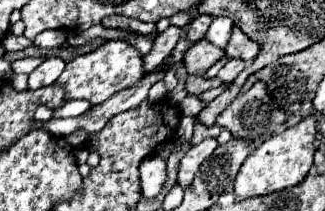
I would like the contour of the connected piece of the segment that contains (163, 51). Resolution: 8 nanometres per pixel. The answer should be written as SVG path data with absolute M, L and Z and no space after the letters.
M170 25L166 31L162 31L162 33L158 35L158 39L156 39L154 45L152 45L152 51L142 57L142 59L144 59L144 69L156 69L156 67L162 65L162 61L172 53L174 45L178 43L180 31L182 31L180 27Z

